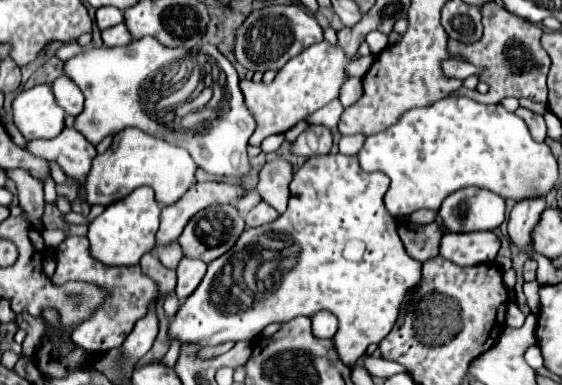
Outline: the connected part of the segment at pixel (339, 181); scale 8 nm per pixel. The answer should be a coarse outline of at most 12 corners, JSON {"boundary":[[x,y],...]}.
{"boundary":[[356,157],[308,159],[286,213],[296,265],[244,291],[218,257],[168,341],[250,341],[326,309],[352,367],[394,329],[422,263]]}

